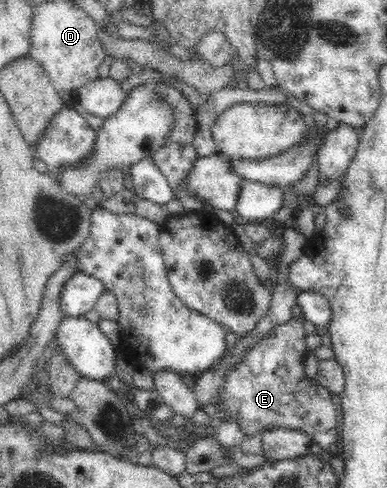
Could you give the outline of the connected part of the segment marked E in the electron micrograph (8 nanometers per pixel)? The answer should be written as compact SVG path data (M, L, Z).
M293 315L288 321L279 326L275 326L269 336L257 340L249 352L245 352L239 364L235 364L230 369L227 377L227 384L223 386L223 398L225 402L221 404L229 414L233 414L239 422L239 427L247 436L263 430L265 426L299 428L299 431L305 432L307 436L319 444L325 452L336 454L339 449L337 444L337 408L333 405L331 393L324 386L318 386L304 372L304 361L309 354L306 343L304 317Z

